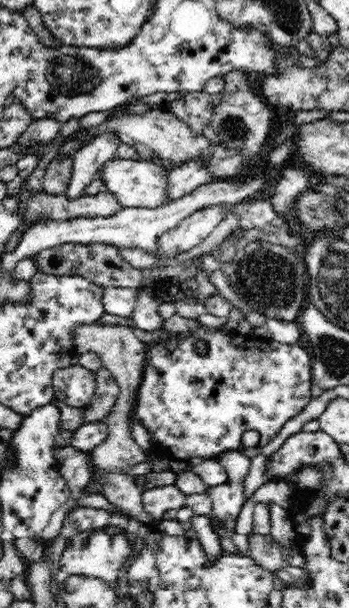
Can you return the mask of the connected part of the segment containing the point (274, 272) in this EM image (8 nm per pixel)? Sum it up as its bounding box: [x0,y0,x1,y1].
[199,241,311,323]

